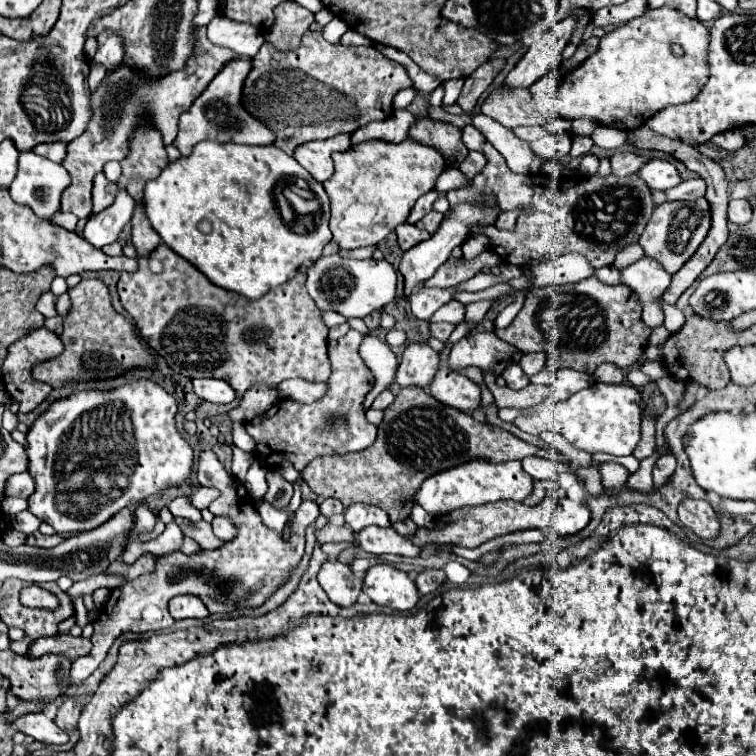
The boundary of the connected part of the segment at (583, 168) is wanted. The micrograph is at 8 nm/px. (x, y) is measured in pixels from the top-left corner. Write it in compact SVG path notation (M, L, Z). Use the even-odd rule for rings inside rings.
M588 153L588 155L582 157L582 163L580 163L578 171L584 173L584 175L594 175L598 171L598 163L600 163L600 159L596 155L590 155Z

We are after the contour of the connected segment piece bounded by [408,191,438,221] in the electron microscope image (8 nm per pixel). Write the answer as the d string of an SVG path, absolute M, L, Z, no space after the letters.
M430 191L430 193L422 195L422 197L416 201L416 205L414 205L408 221L418 221L418 219L422 219L422 217L432 209L432 203L436 201L436 197L438 197L438 191Z

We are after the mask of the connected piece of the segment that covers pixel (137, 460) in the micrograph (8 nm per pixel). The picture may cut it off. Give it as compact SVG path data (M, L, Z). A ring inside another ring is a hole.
M150 379L130 381L114 389L78 391L50 403L26 433L28 473L32 473L36 485L32 497L26 499L28 511L52 525L56 533L90 531L120 509L140 505L146 497L188 481L194 467L194 449L176 427L176 411L176 399Z

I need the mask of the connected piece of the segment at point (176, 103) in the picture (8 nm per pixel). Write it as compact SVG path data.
M194 27L194 49L192 57L186 61L184 69L172 71L162 77L148 77L148 73L120 63L118 69L106 73L100 87L90 93L92 101L92 121L88 129L76 141L68 143L68 153L62 165L68 169L72 183L64 189L60 199L60 211L70 211L84 219L92 211L92 177L102 171L106 161L122 161L130 153L130 137L142 125L148 123L152 129L162 133L164 145L174 143L178 133L178 117L186 111L192 101L206 89L212 77L224 67L226 61L238 57L230 49L218 47L206 39L204 27Z

